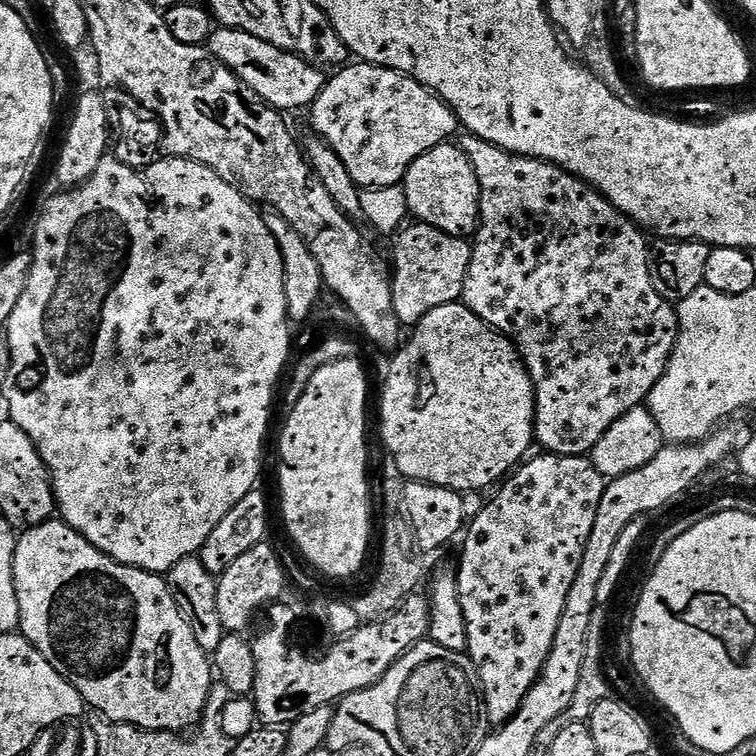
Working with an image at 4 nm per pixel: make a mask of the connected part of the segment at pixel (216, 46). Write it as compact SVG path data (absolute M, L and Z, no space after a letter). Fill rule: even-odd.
M217 27L206 47L212 57L235 72L259 100L266 101L277 110L307 109L316 101L326 83L323 67L306 62L298 54L282 50L270 42L262 42L262 38L254 38L254 34L246 34L242 30Z

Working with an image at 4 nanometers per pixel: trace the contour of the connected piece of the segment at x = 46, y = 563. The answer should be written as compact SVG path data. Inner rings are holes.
M53 518L42 522L33 528L25 528L16 537L14 550L14 590L18 594L18 610L20 611L19 631L36 649L78 690L89 709L97 708L99 715L105 720L113 720L116 724L133 724L135 728L148 728L152 732L179 732L187 733L193 726L199 725L204 707L208 702L208 695L214 683L214 664L209 653L198 646L194 638L194 630L190 630L188 620L182 614L174 594L168 588L168 581L163 575L155 572L143 572L140 568L131 568L119 564L114 558L102 554L82 534L78 534L65 520Z

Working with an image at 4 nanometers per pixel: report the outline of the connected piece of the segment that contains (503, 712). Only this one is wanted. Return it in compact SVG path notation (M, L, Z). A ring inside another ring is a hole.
M539 455L525 459L499 485L500 493L473 520L471 517L466 528L466 535L463 537L463 540L465 539L464 553L460 556L460 568L458 567L456 572L462 614L466 614L466 630L468 631L466 654L474 662L480 675L480 685L484 687L484 705L488 711L488 722L492 726L506 724L510 717L520 709L526 694L534 687L541 670L544 669L545 662L548 661L548 655L554 646L554 634L558 634L558 622L562 622L562 610L566 610L566 598L570 598L570 586L574 586L574 578L578 578L578 570L582 566L582 554L586 554L586 542L590 542L590 530L594 530L594 518L598 518L598 506L602 502L602 494L606 487L605 477L595 469L588 456Z

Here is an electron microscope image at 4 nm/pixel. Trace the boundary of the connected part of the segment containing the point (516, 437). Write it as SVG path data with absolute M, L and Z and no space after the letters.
M463 302L438 306L430 310L420 320L419 324L411 329L412 337L407 337L406 343L395 353L392 360L392 369L388 372L388 381L384 384L384 393L380 396L380 436L396 463L396 468L401 477L409 481L420 480L423 484L433 484L449 488L461 494L468 491L476 492L479 488L488 488L499 485L529 455L528 447L533 447L534 433L536 431L536 391L524 365L524 357L516 349L508 337L491 328L478 314L474 314Z

